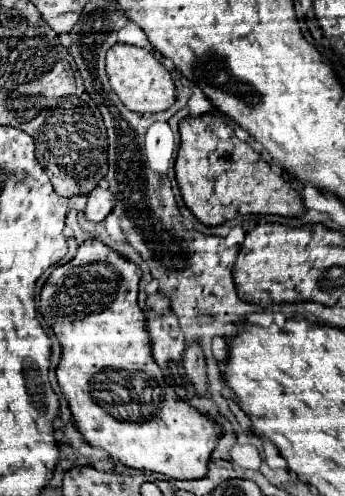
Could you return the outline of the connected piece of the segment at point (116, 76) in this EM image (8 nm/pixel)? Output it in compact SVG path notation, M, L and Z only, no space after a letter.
M124 43L112 45L106 53L106 71L108 71L108 79L114 93L134 113L142 113L142 115L158 113L158 111L168 109L176 101L172 75L160 65L160 61L156 61L156 57L150 51L142 47L124 45Z

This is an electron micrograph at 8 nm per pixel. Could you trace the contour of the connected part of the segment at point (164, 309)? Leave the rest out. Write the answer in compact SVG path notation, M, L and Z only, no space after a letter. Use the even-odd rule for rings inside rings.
M162 293L150 295L150 297L146 299L146 307L148 307L148 311L152 311L152 313L156 313L156 315L166 315L166 313L170 313L170 301L168 301L168 297L164 297Z

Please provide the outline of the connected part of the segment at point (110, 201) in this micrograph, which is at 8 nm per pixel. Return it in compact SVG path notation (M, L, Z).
M98 185L94 191L88 193L88 203L86 203L86 217L90 221L104 221L106 215L114 207L114 197L106 185Z

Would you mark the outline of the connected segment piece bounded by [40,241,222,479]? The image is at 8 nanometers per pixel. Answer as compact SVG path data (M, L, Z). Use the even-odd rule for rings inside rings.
M84 241L80 247L78 247L78 253L72 261L64 263L64 265L58 265L50 277L46 279L44 287L42 287L42 293L40 293L40 313L42 317L46 319L46 323L50 323L54 335L58 337L60 345L62 345L62 357L60 357L60 363L56 367L56 377L58 377L58 385L68 401L68 407L70 407L70 413L74 417L74 423L76 423L76 429L80 431L80 435L84 437L84 441L88 445L92 445L94 449L100 449L100 451L106 451L112 459L120 461L122 465L126 467L132 467L132 469L140 469L140 471L154 471L154 473L162 473L166 477L172 477L172 479L200 479L206 475L206 469L208 469L208 459L210 459L210 453L216 445L216 439L218 435L222 433L222 429L208 417L204 417L202 413L198 413L196 409L192 409L186 401L182 401L170 387L166 389L166 383L162 379L162 371L158 369L156 361L152 359L152 351L150 351L150 339L146 335L146 329L144 329L144 323L146 323L146 317L144 313L140 311L136 299L138 299L138 281L140 281L140 275L142 271L138 269L138 265L126 261L122 255L118 255L116 251L112 251L110 247L106 247L104 243L100 241Z

